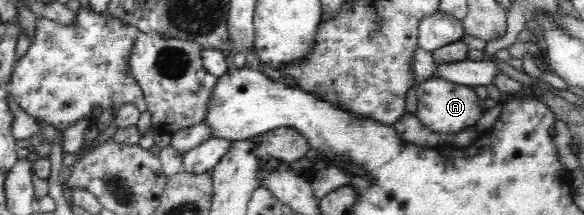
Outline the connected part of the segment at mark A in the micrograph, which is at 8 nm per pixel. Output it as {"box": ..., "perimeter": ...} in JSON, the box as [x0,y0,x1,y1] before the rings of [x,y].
{"box":[414,76,486,136],"perimeter":[[[438,76],[430,77],[418,85],[417,98],[418,104],[414,114],[418,120],[432,132],[445,136],[454,135],[467,126],[476,125],[486,110],[474,87],[454,84]]]}

